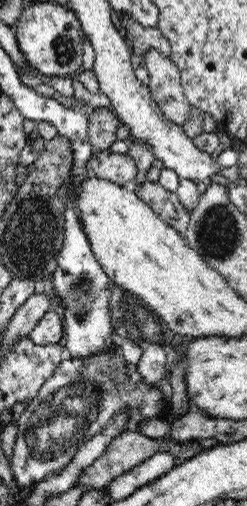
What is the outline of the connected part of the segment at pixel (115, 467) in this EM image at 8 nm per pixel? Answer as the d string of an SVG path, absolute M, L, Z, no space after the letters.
M127 431L123 435L119 435L113 443L109 444L106 452L84 471L84 474L80 477L80 484L86 485L90 489L99 490L114 478L123 475L123 473L127 473L127 471L137 467L139 463L143 463L143 461L149 459L156 453L171 452L175 457L188 460L209 449L211 447L205 447L197 441L177 442L170 439L170 437L149 438L137 431Z

